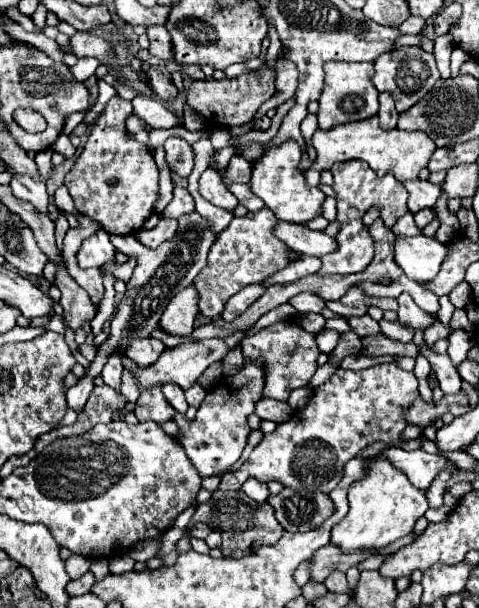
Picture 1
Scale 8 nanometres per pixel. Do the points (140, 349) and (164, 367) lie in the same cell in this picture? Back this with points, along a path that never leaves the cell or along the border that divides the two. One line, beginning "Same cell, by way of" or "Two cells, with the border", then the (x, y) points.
Two cells, with the border (125, 355), (133, 360), (135, 364), (140, 365), (141, 368), (148, 368), (157, 362), (158, 357), (166, 349)

